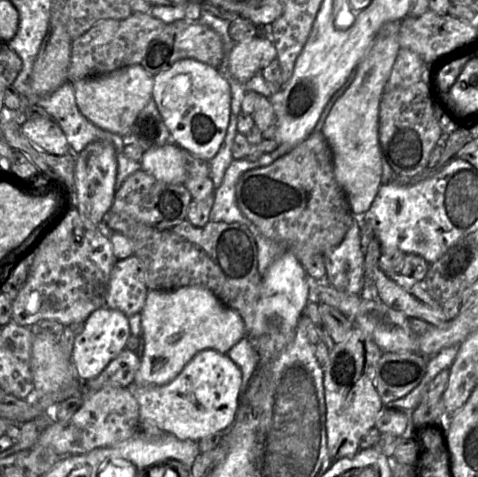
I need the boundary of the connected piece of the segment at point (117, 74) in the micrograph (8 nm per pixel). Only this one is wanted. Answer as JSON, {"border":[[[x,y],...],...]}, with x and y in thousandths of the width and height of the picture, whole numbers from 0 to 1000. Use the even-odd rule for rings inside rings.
{"border":[[[291,132],[220,157],[161,168],[153,182],[161,222],[188,256],[220,275],[266,289],[289,239],[318,203],[320,159]]]}

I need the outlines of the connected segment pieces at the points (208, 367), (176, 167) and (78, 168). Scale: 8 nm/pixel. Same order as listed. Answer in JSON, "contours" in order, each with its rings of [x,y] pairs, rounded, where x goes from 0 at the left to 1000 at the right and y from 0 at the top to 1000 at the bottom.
{"contours":[[[[431,732],[412,740],[358,801],[343,807],[291,807],[278,801],[266,816],[291,849],[295,883],[316,885],[343,908],[377,922],[416,925],[444,908],[473,906],[490,887],[506,830],[506,778],[475,742]]],[[[360,294],[303,314],[293,335],[295,354],[333,379],[387,386],[395,373],[383,340],[383,314]]],[[[220,294],[186,300],[165,325],[157,348],[157,432],[169,453],[176,478],[201,480],[215,472],[230,440],[245,369],[245,317],[241,306]]]]}

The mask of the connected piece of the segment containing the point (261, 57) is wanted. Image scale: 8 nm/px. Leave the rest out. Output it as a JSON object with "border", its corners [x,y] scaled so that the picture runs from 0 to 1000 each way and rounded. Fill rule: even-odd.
{"border":[[[538,71],[517,84],[492,88],[477,115],[475,149],[504,174],[515,174],[579,122],[579,105],[552,71]]]}

